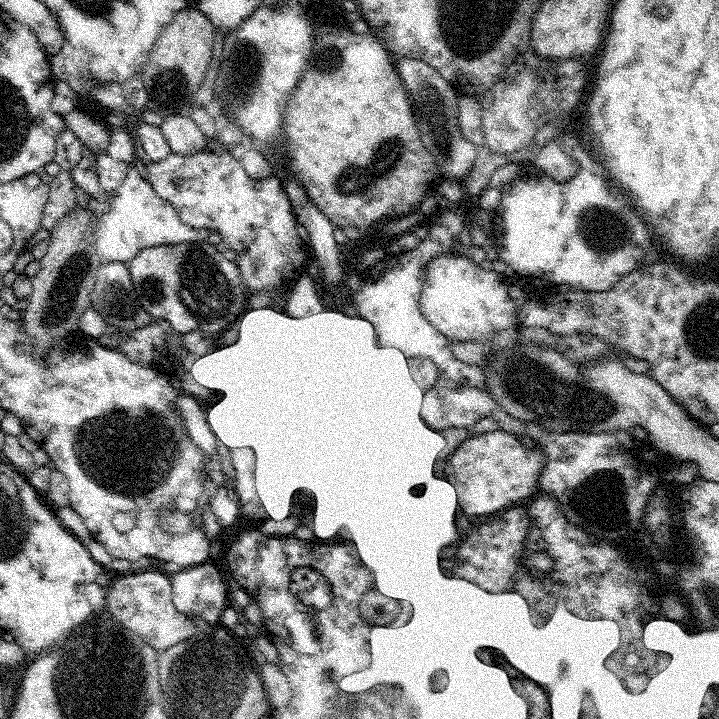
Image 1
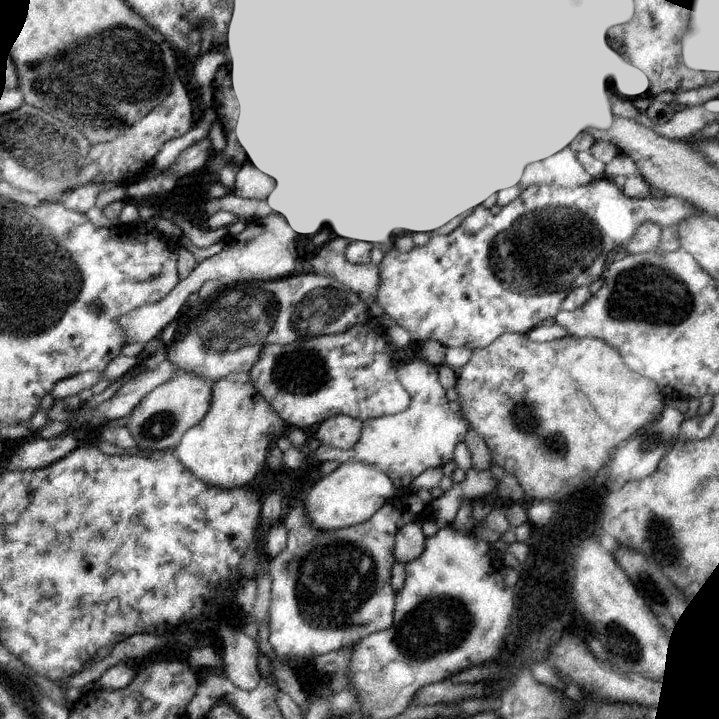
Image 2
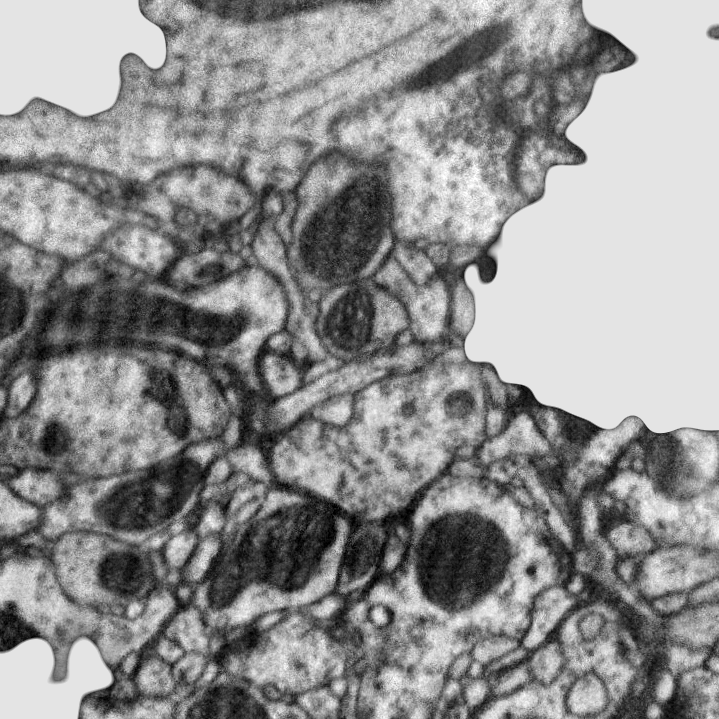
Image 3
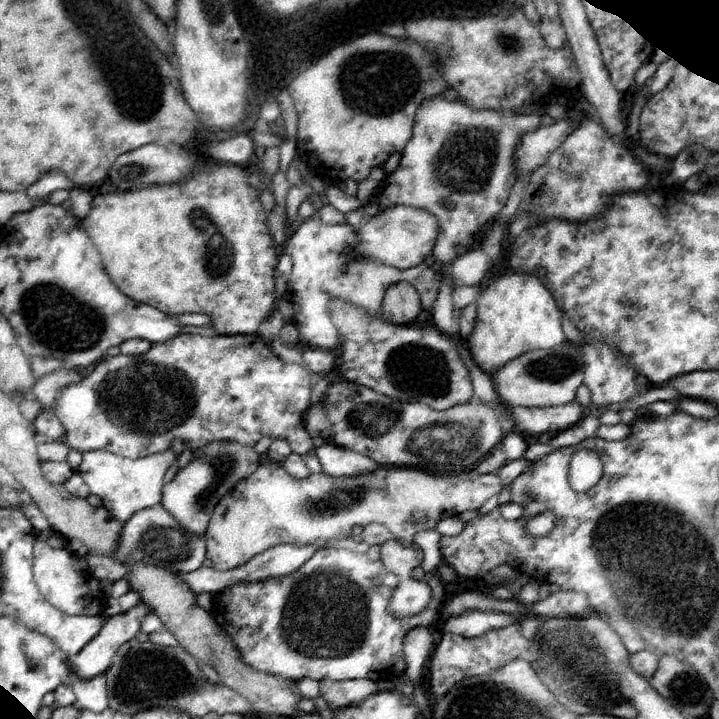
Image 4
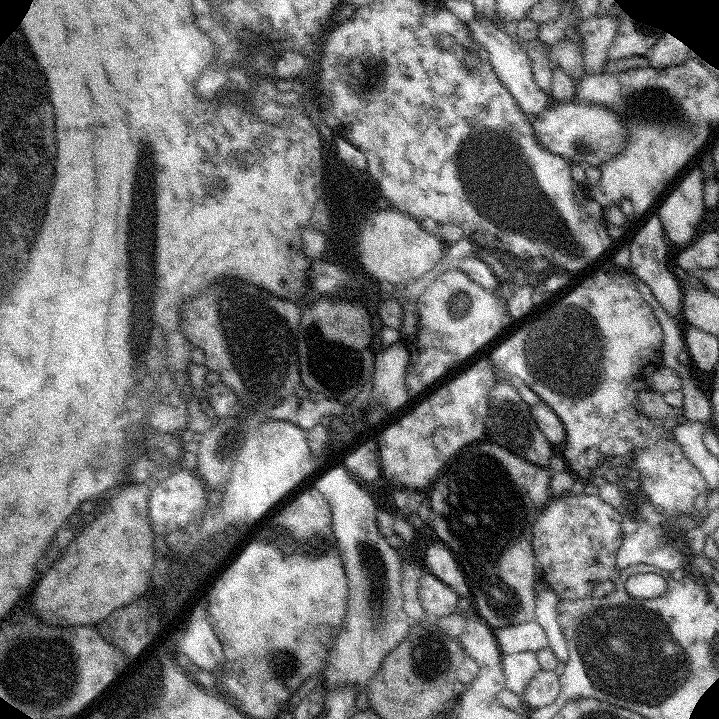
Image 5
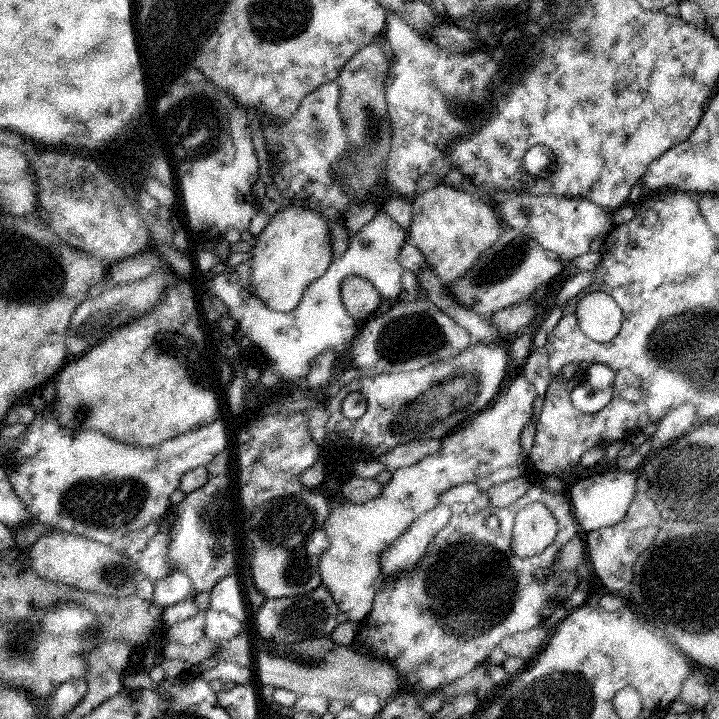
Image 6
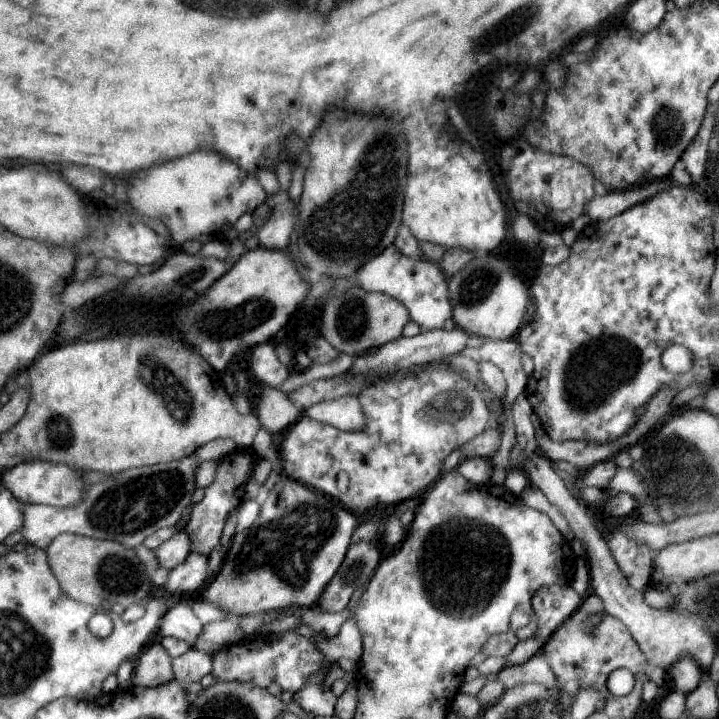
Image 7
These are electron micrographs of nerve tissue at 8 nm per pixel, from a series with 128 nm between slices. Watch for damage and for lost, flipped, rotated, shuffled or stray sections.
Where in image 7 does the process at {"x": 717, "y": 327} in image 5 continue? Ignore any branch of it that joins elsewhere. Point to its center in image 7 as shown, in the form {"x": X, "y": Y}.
{"x": 538, "y": 670}

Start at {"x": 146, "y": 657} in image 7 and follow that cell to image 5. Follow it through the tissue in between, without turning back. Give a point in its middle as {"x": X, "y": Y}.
{"x": 542, "y": 690}

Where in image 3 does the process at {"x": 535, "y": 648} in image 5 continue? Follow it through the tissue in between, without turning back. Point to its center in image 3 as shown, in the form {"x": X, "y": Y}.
{"x": 186, "y": 626}

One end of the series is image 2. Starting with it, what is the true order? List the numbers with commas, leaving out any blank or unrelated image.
2, 4, 6, 1, 7, 3, 5

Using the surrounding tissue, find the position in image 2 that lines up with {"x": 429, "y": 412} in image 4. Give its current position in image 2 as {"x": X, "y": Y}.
{"x": 276, "y": 335}

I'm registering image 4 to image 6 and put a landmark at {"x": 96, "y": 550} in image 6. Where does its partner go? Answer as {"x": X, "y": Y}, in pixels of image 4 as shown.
{"x": 23, "y": 356}

